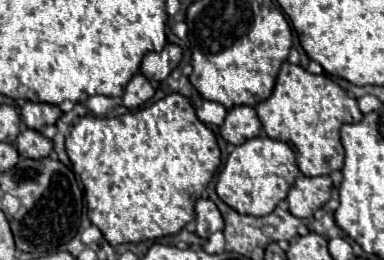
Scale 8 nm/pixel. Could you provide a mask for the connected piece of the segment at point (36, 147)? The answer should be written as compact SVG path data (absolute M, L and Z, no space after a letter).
M30 128L24 130L16 140L16 148L22 158L46 158L52 152L52 146L52 140L42 136L42 132Z

